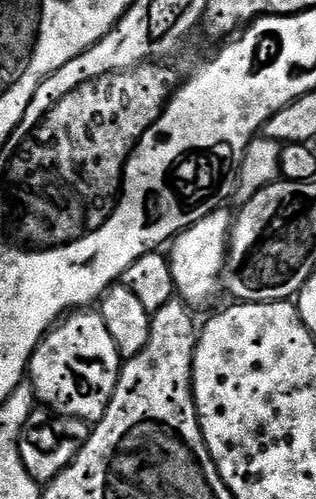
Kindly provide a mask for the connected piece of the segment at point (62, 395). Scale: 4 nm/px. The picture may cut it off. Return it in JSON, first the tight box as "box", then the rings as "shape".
{"box":[27,311,122,423],"shape":[[[76,311],[71,315],[65,316],[63,320],[59,322],[46,336],[40,340],[39,347],[32,353],[32,358],[28,364],[27,376],[30,378],[30,383],[34,387],[36,392],[37,402],[41,406],[47,407],[51,412],[62,416],[62,417],[76,417],[80,421],[86,421],[89,423],[95,423],[102,419],[102,415],[106,411],[106,407],[110,403],[110,399],[114,395],[116,390],[116,384],[120,378],[120,366],[122,364],[122,358],[118,347],[114,347],[114,339],[110,339],[110,330],[106,328],[106,323],[104,322],[104,317],[98,311]]]}

